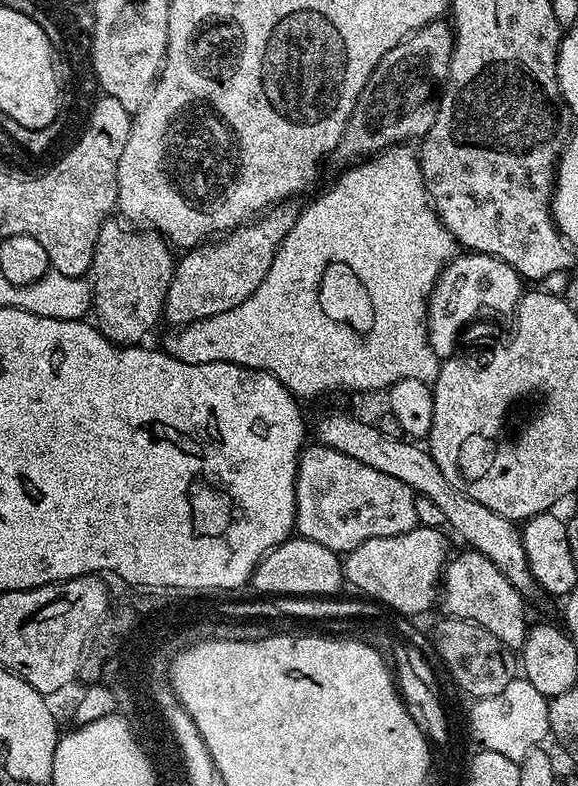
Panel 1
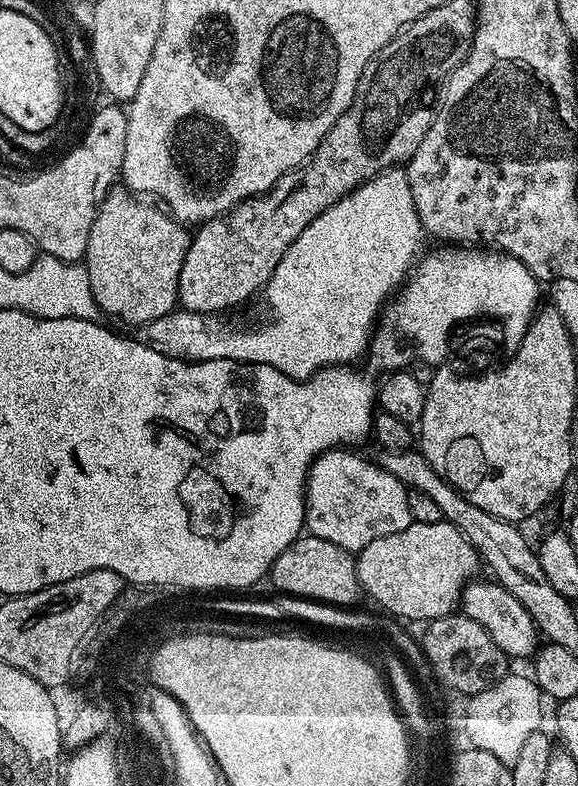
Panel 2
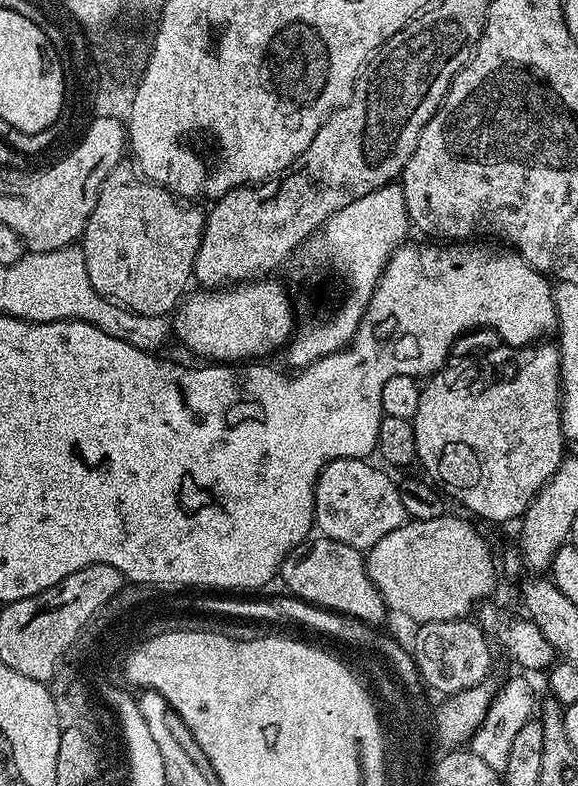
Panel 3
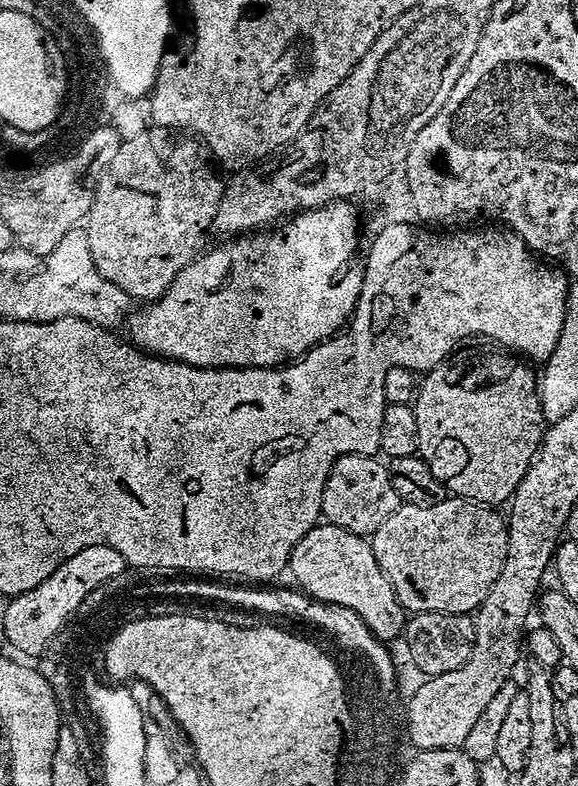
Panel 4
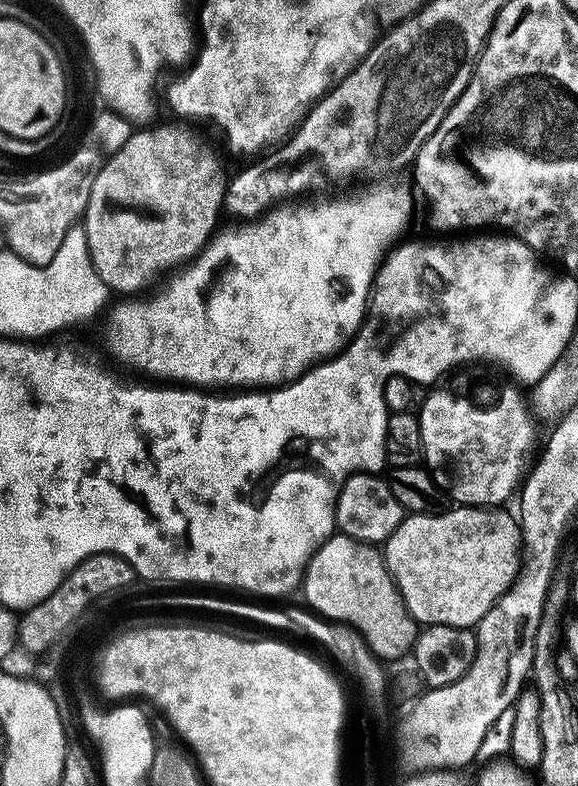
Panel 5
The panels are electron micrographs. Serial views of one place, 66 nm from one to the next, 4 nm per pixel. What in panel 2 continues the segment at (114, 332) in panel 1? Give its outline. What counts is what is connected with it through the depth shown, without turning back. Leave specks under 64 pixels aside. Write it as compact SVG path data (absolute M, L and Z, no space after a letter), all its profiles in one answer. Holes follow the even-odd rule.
M127 190L118 192L105 195L100 201L83 263L101 313L105 317L117 316L124 324L143 326L177 307L182 264L192 236L163 207L134 198Z

